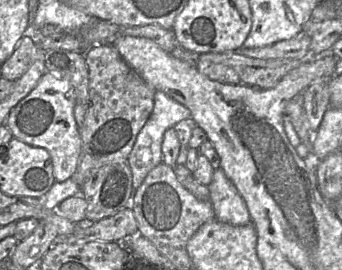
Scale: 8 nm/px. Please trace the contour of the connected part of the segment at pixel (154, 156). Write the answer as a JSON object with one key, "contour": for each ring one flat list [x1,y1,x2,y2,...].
{"contour":[[155,91,153,111,139,132,128,156,133,197,148,173,163,162,162,141,167,129,191,118,191,111,162,91]]}

